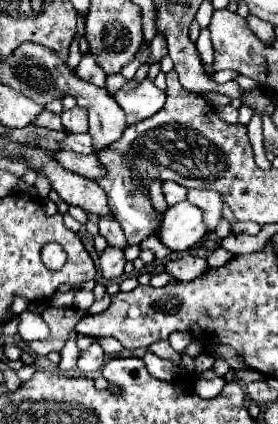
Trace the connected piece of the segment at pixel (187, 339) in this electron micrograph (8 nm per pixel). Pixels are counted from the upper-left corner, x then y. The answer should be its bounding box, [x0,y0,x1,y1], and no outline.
[168,331,193,353]

